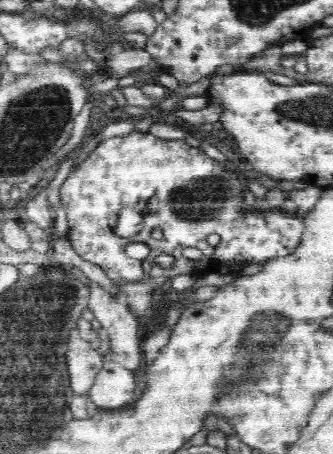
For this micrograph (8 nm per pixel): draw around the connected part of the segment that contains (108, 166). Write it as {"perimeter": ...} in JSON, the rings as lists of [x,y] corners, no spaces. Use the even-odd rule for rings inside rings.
{"perimeter":[[[133,131],[127,136],[108,138],[99,142],[99,146],[90,152],[83,160],[69,172],[68,177],[59,188],[60,202],[66,212],[68,220],[68,239],[75,252],[93,264],[100,266],[105,274],[113,281],[140,280],[141,278],[168,277],[178,274],[189,274],[197,278],[205,274],[234,274],[239,273],[244,266],[250,263],[265,263],[269,259],[293,254],[301,242],[305,228],[304,221],[297,215],[291,215],[279,209],[267,210],[260,206],[243,207],[243,198],[246,188],[244,182],[239,182],[237,174],[221,167],[219,162],[209,157],[200,148],[191,147],[185,140],[162,140],[150,132]],[[157,198],[158,209],[151,212],[147,209],[147,201]],[[133,207],[143,215],[143,230],[129,238],[119,238],[109,226],[109,219],[121,208]],[[155,228],[161,228],[163,238],[156,241],[151,237]],[[209,234],[219,234],[220,242],[211,246],[207,242]],[[131,242],[143,242],[150,248],[149,255],[142,260],[127,256],[125,248]],[[186,247],[201,249],[203,256],[199,260],[185,259],[182,250]],[[161,252],[171,254],[175,258],[170,268],[162,268],[155,262]]]}

